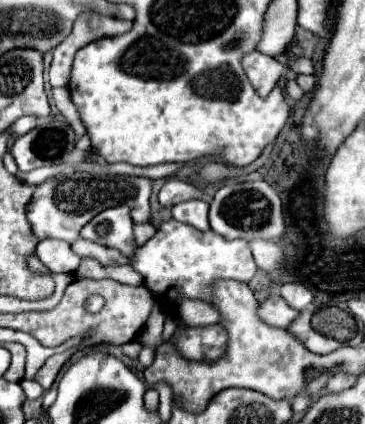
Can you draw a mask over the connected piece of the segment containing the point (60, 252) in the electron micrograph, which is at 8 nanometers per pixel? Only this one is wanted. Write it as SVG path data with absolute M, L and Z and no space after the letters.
M44 239L36 247L36 255L52 273L74 273L80 263L80 257L64 241Z

